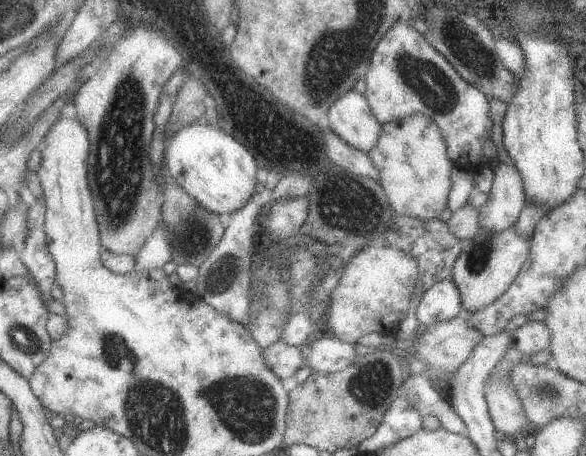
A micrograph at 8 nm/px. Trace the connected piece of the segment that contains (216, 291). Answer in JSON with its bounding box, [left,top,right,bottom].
[194,182,271,326]

